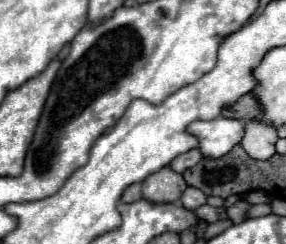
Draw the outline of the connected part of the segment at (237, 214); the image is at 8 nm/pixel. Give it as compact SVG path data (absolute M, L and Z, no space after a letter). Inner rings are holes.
M238 200L236 204L232 204L232 206L228 206L226 208L226 214L228 214L228 218L234 222L234 224L240 224L242 220L244 220L244 214L246 214L246 210L250 208L250 204L248 202L244 202L244 200Z

